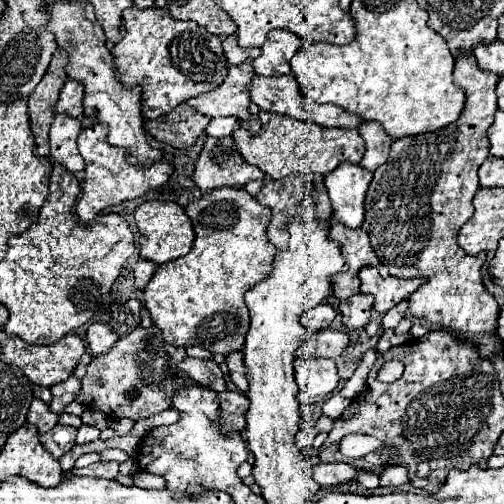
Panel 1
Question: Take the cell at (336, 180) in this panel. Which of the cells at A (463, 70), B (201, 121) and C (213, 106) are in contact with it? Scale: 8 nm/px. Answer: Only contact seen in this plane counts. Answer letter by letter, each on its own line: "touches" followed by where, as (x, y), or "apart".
A: touches (364, 199)
B: apart
C: apart

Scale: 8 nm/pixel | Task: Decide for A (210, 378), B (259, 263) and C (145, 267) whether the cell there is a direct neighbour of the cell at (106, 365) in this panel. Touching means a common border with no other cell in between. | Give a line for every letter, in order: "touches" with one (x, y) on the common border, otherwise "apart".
A: touches (180, 362)
B: touches (166, 340)
C: apart

